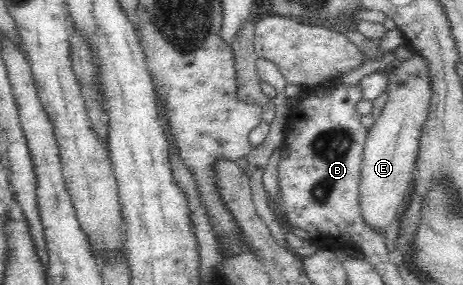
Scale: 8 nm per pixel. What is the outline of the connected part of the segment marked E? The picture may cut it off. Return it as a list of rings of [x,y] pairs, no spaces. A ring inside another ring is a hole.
[[[419,53],[389,68],[387,101],[374,125],[368,130],[364,145],[360,188],[360,210],[366,224],[383,231],[391,226],[397,209],[404,203],[413,179],[419,142],[428,118],[432,86],[427,62]]]

